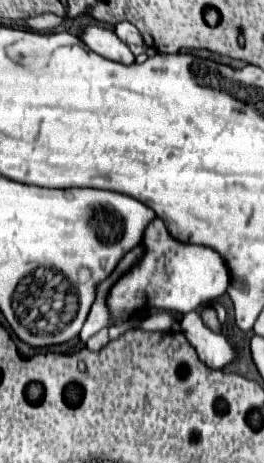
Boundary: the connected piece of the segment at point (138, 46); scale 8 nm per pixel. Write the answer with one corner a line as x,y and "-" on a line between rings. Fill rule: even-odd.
119,22
119,24
115,26
115,32
117,32
117,36
129,46
129,50
131,50
135,56
139,56
139,54
145,52
145,42
143,42
143,38
141,38
141,32
139,32
131,22

